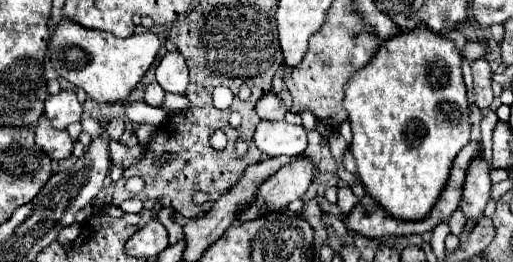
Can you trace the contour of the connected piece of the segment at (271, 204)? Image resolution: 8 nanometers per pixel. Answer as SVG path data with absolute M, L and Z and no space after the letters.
M310 157L284 165L274 177L258 187L254 203L250 203L250 207L238 215L238 223L258 219L264 213L276 213L286 209L286 205L294 199L302 199L312 181L312 169L314 165Z

